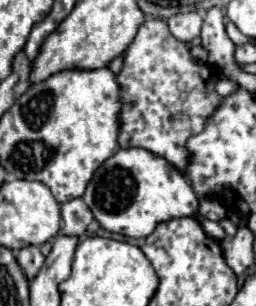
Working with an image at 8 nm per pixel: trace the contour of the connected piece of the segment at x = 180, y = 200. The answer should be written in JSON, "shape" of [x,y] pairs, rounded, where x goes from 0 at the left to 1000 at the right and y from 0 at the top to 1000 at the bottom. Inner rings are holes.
{"shape":[[[555,484],[461,490],[430,510],[359,575],[320,654],[359,686],[398,745],[500,778],[570,778],[602,758],[609,732],[703,706],[758,706],[773,680],[773,641],[734,588],[688,562],[625,510],[594,510]]]}

